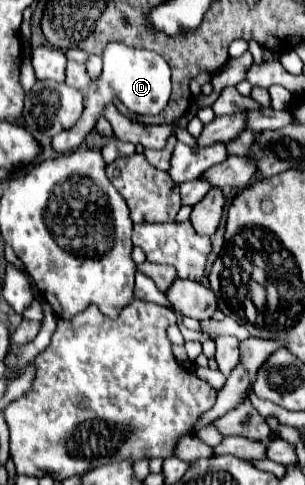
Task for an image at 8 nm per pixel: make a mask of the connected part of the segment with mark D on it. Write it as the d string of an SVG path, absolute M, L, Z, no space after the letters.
M108 44L104 50L104 70L102 76L88 86L84 92L84 114L72 126L70 130L60 132L52 138L52 148L56 154L66 154L82 144L82 140L90 134L90 130L96 126L96 120L102 116L102 110L106 104L110 104L114 98L122 100L122 104L136 112L136 114L160 114L162 108L170 100L170 66L166 60L152 52L152 50L140 50L130 48L124 44Z

